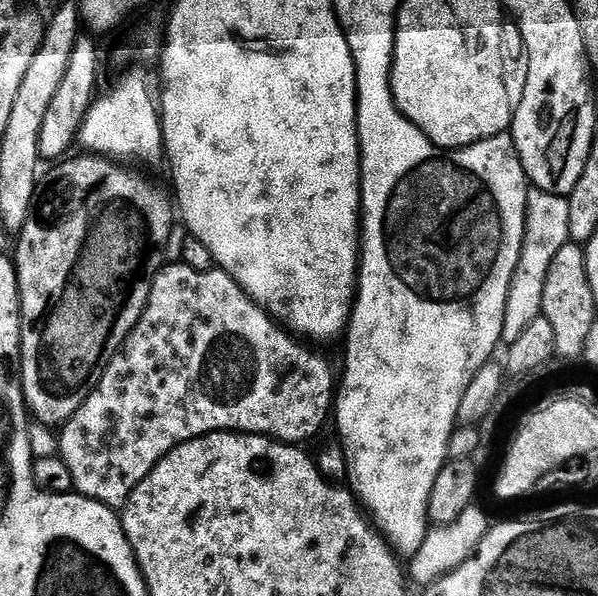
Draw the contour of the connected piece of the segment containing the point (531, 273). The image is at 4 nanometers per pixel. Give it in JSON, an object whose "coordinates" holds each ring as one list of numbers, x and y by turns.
{"coordinates":[[533,187,526,190,526,230,522,250,514,278,510,284,510,298,506,304,506,318,501,344,509,347,523,335,525,328,542,316,544,283,548,279,548,267,556,259,556,251,570,241,570,199,543,189]]}

